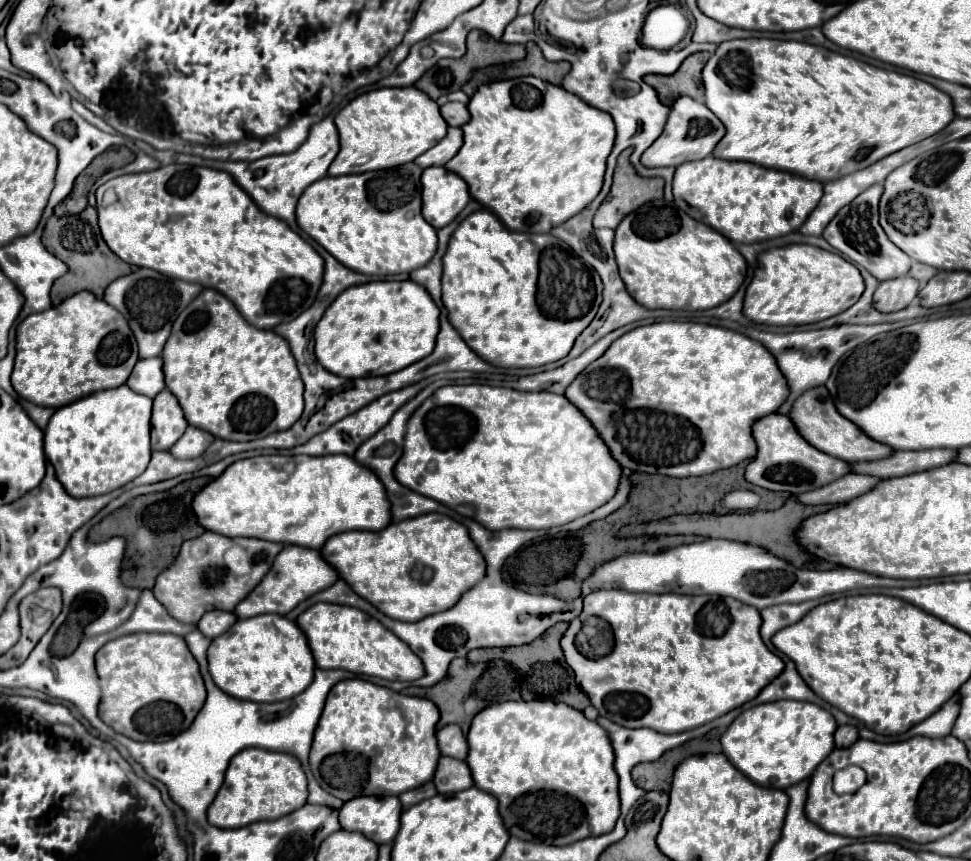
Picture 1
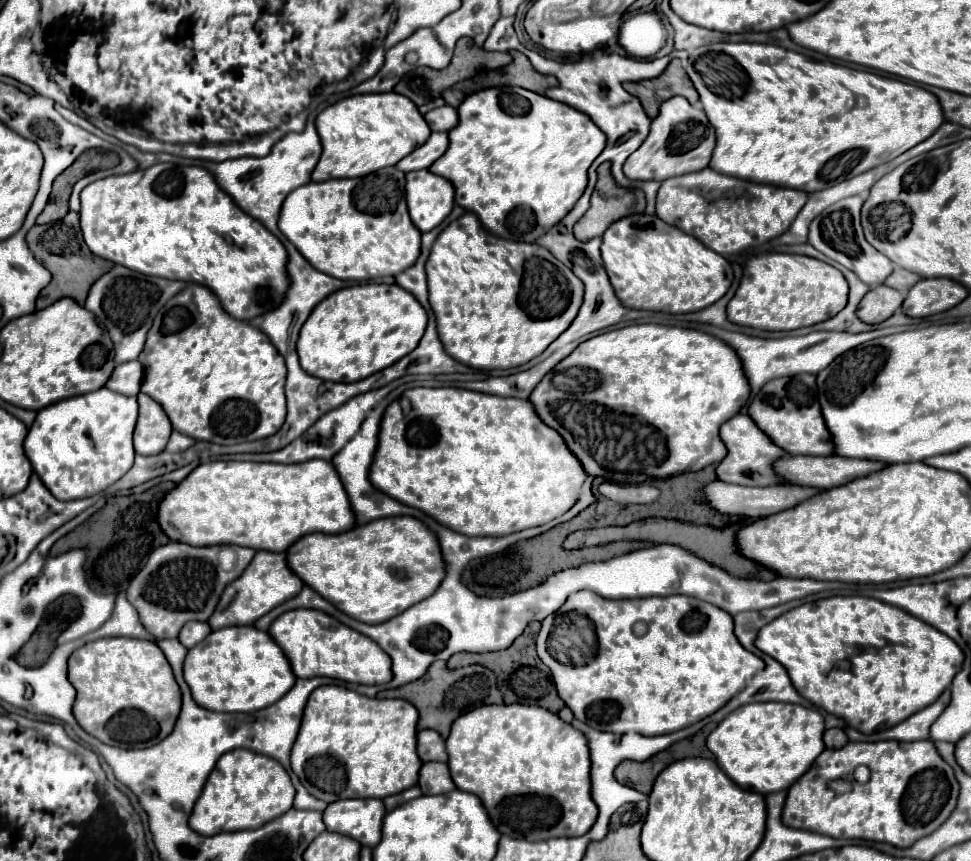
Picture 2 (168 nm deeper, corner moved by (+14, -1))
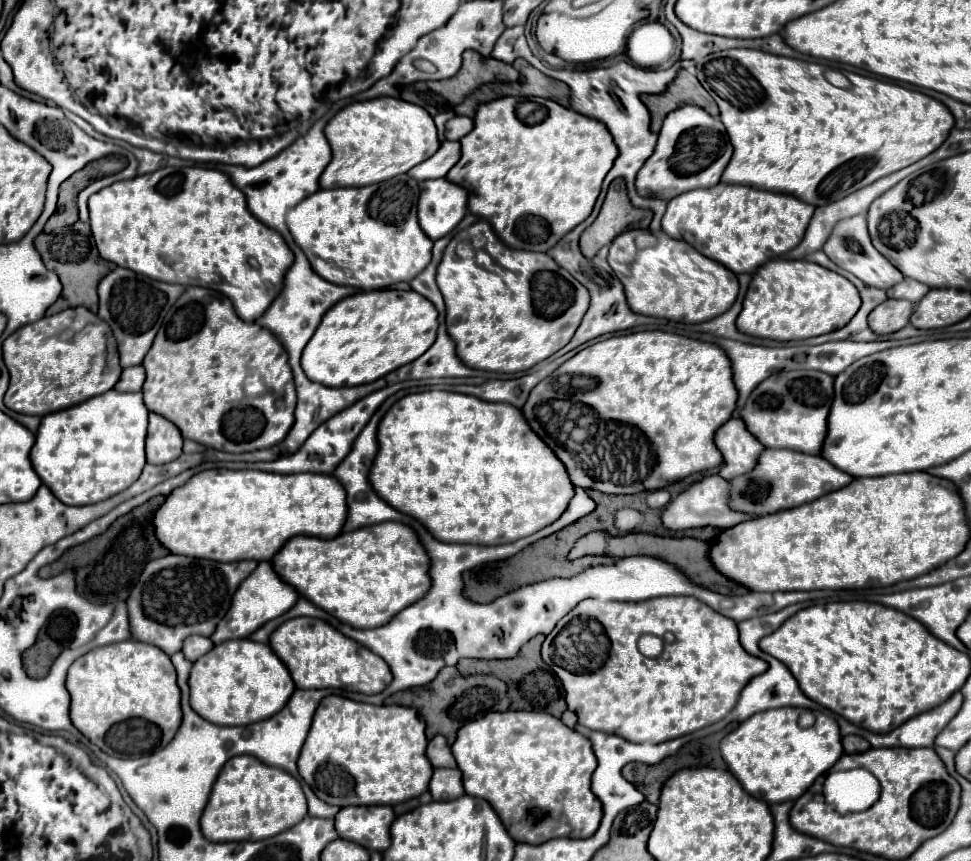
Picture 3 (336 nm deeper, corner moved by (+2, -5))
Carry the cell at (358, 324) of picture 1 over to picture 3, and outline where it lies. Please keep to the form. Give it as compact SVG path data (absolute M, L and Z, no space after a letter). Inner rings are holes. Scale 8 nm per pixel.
M378 289L350 295L324 317L302 353L302 369L310 381L328 387L372 383L418 359L436 341L436 307L416 291Z

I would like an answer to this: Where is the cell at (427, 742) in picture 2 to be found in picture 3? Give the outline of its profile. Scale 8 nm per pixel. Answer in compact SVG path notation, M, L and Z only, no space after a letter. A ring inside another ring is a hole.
M436 735L430 743L428 743L428 749L426 749L426 757L430 759L432 767L435 768L456 768L457 763L446 743L446 739L442 735Z

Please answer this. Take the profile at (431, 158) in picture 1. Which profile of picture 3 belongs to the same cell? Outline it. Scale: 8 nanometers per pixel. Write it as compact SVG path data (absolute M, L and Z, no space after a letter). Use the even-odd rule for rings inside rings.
M444 141L440 145L440 149L430 159L426 159L424 163L410 169L408 175L414 177L416 181L440 179L440 177L446 177L446 173L458 163L458 159L460 159L460 143L458 141Z

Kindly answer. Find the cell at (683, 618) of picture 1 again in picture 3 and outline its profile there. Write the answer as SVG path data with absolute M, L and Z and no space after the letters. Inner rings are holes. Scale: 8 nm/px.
M654 597L636 603L584 599L568 613L568 617L578 617L578 619L570 621L554 637L552 641L554 653L544 655L546 657L544 661L554 669L554 673L560 677L564 685L568 709L578 715L580 725L594 731L620 735L632 743L644 743L644 741L664 743L668 739L676 739L694 733L706 725L718 723L734 707L746 681L768 669L766 661L752 657L742 649L738 641L736 623L732 619L714 613L714 609L710 609L702 601L696 601L694 597ZM692 609L700 609L698 623L684 623L684 619ZM642 633L658 635L664 641L664 651L658 659L648 659L636 649L638 637Z

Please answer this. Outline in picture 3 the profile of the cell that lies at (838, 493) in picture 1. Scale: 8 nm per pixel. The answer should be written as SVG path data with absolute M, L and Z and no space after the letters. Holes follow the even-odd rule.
M706 475L700 481L696 481L692 487L682 491L674 501L668 503L668 507L662 513L662 525L670 531L686 531L686 529L698 529L698 527L716 527L716 529L726 529L732 525L742 523L744 519L754 519L746 517L744 513L728 511L726 505L728 497L728 481L722 479L720 475Z

